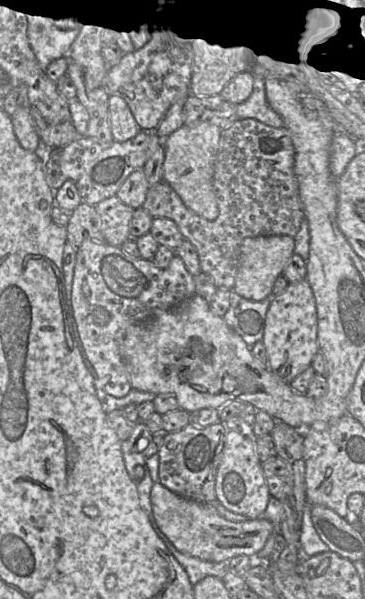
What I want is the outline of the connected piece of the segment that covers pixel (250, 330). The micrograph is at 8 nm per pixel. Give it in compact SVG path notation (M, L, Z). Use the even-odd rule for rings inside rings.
M233 291L229 294L230 306L223 320L249 347L262 341L266 314L275 295L271 293L262 301L251 301Z

